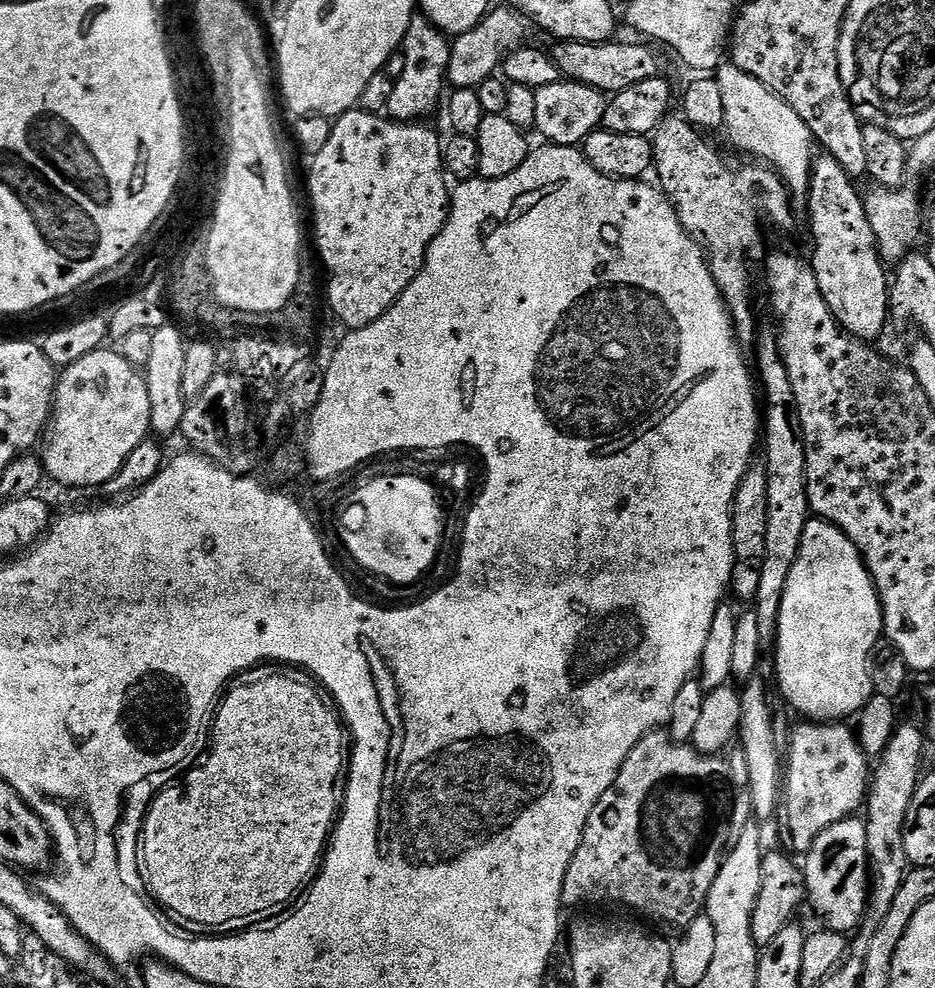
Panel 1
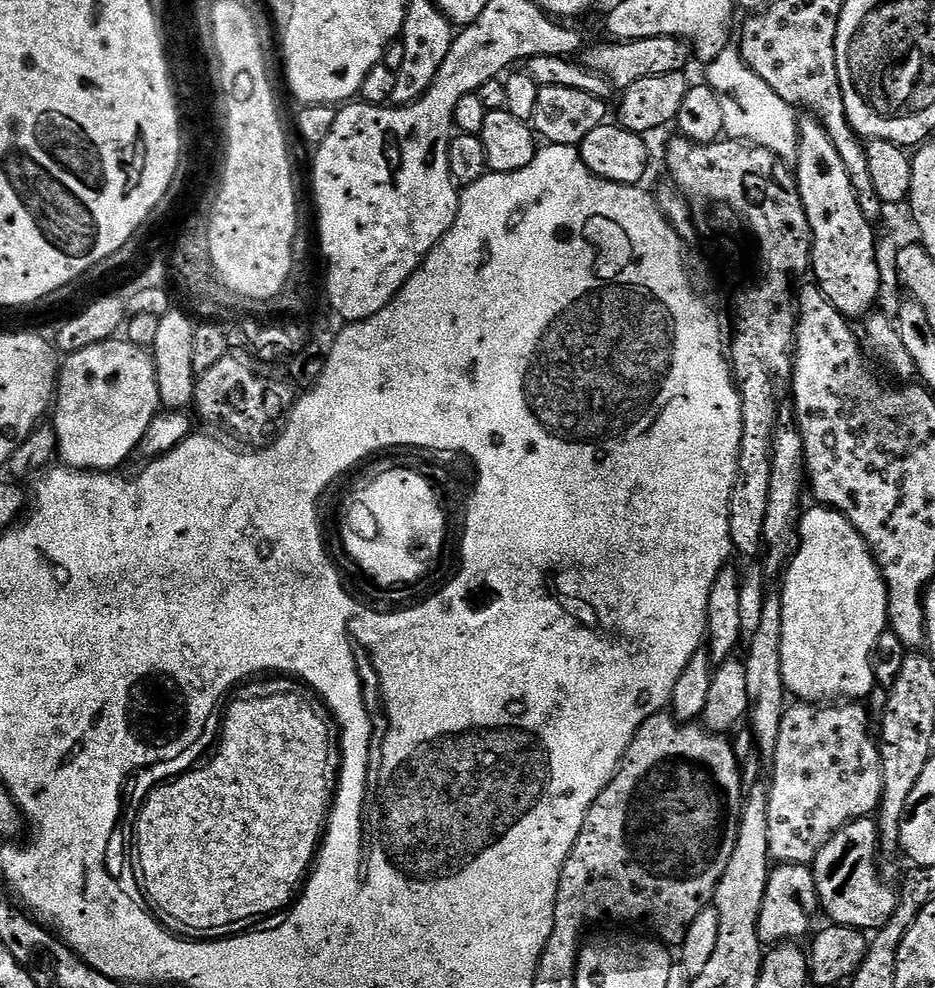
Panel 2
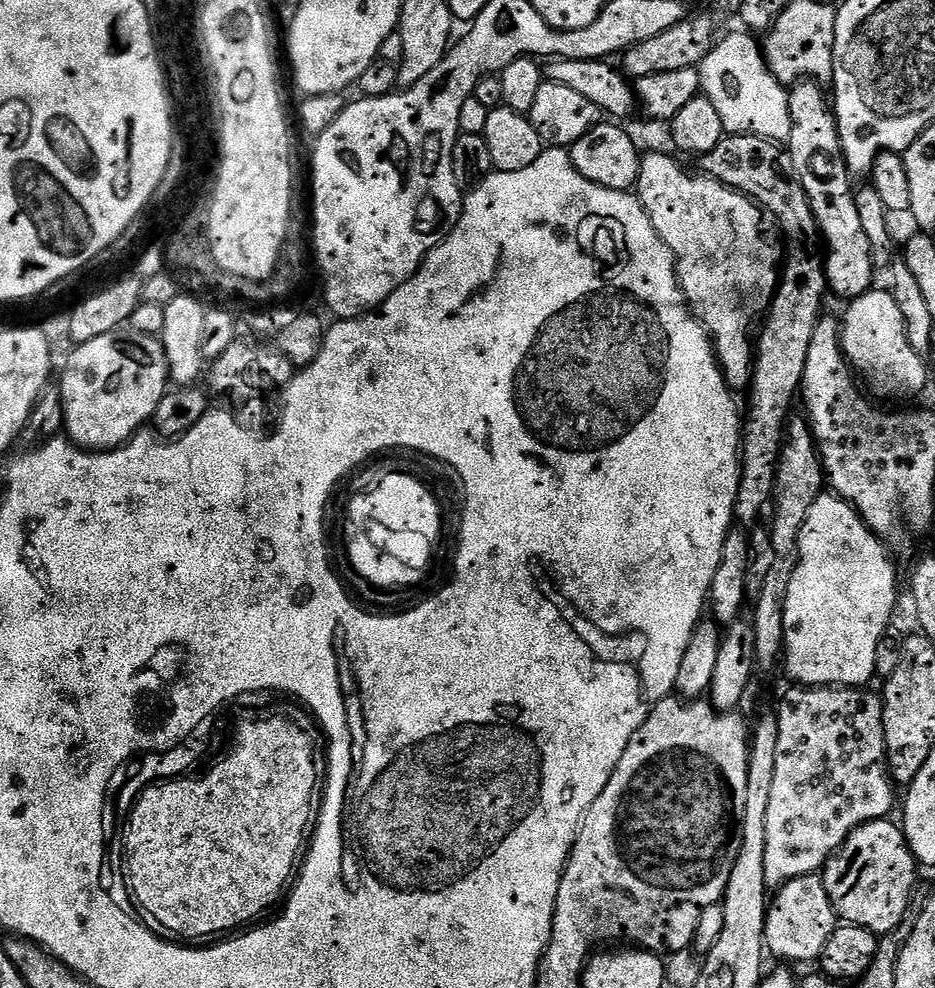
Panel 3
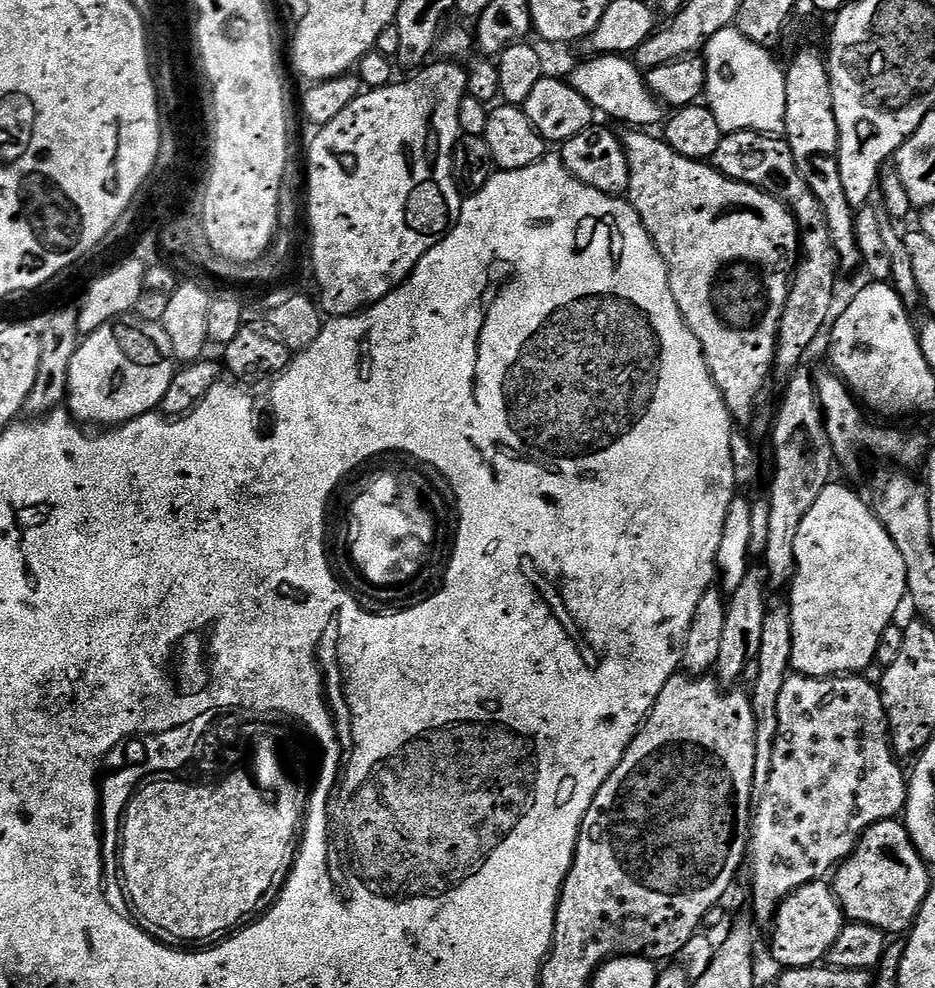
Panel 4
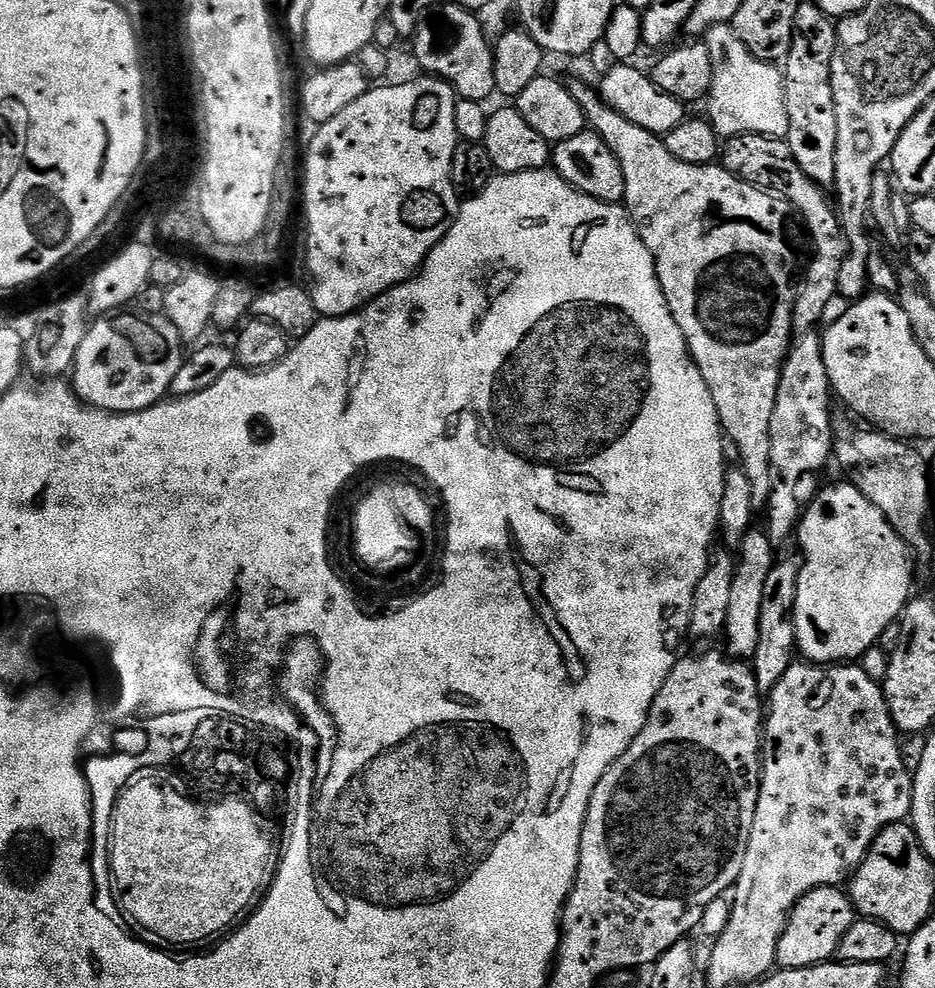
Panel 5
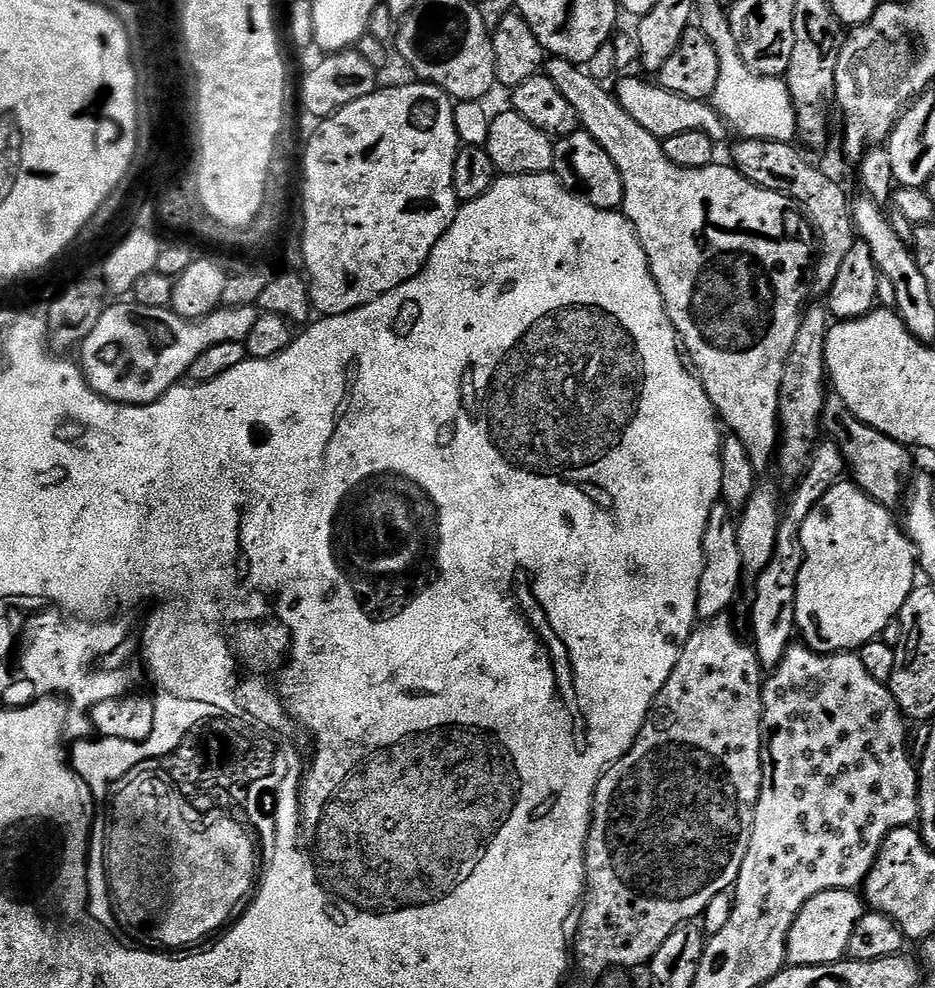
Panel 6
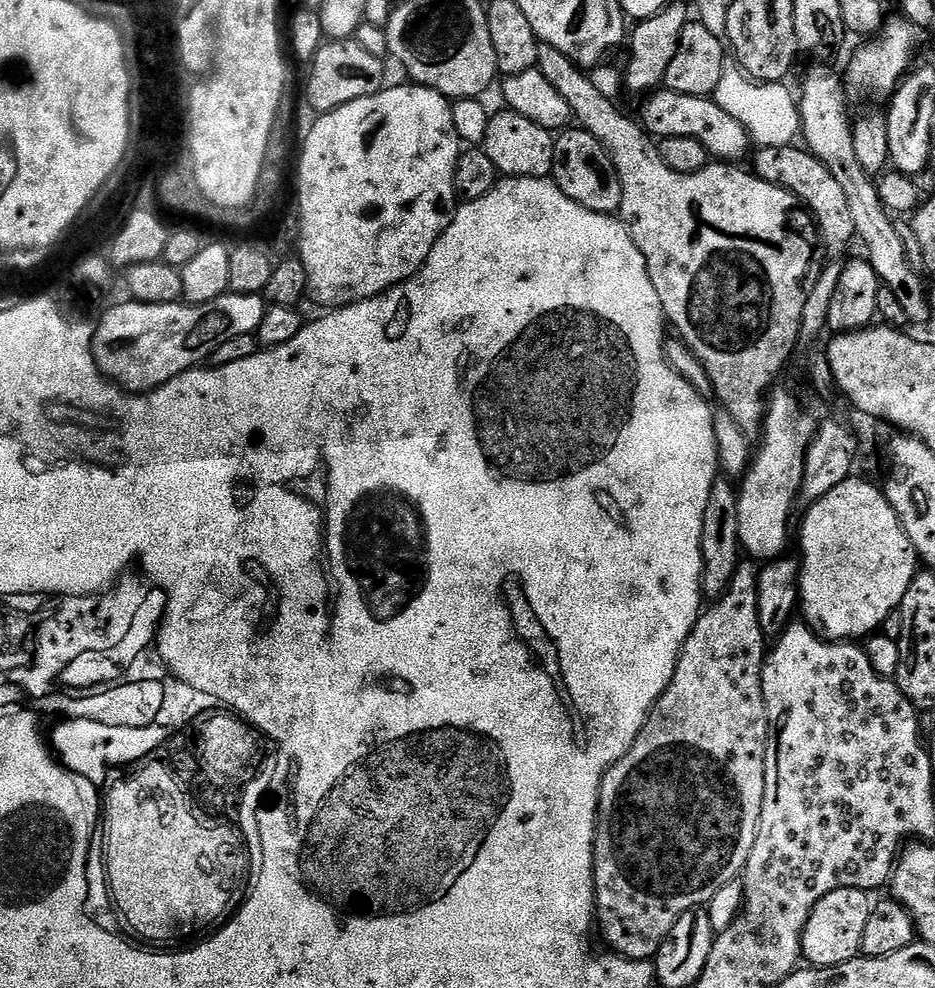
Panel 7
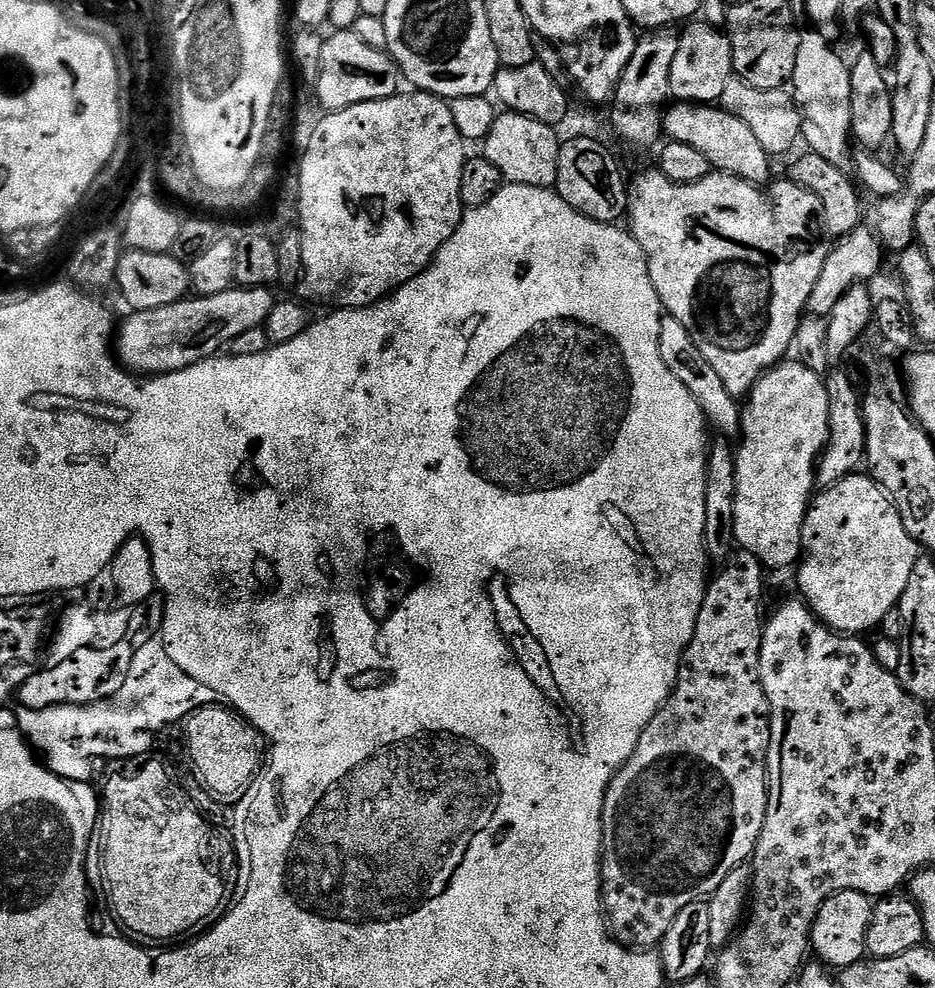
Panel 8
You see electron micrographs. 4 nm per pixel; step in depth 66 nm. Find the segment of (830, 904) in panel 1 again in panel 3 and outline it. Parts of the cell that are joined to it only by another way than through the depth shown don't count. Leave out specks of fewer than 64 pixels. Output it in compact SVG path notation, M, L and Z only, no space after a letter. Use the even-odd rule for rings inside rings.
M885 818L860 824L822 869L826 894L830 894L830 902L837 917L845 924L857 924L870 930L878 938L894 930L894 926L898 926L898 922L909 915L911 908L908 907L912 904L912 891L916 888L916 868L918 869L916 855L908 846L903 827L899 823L891 824L890 821L891 819Z

